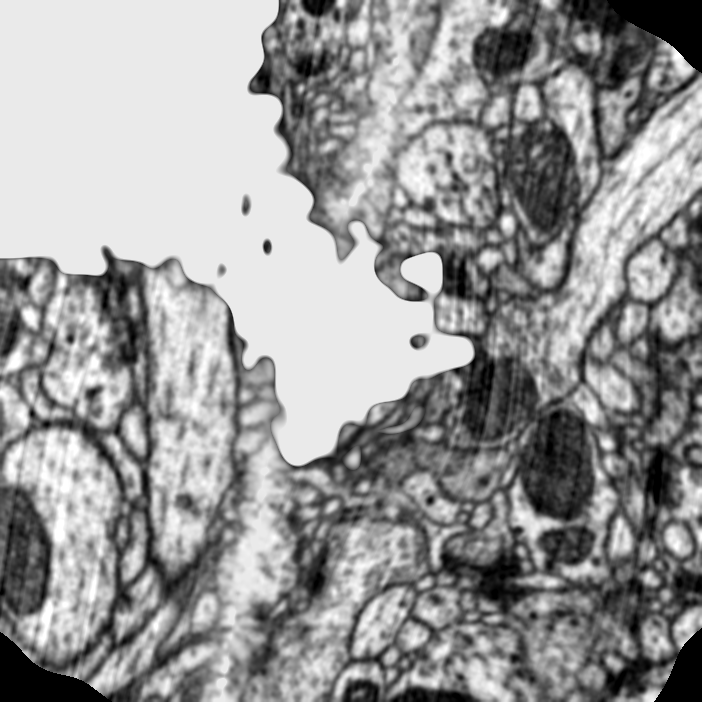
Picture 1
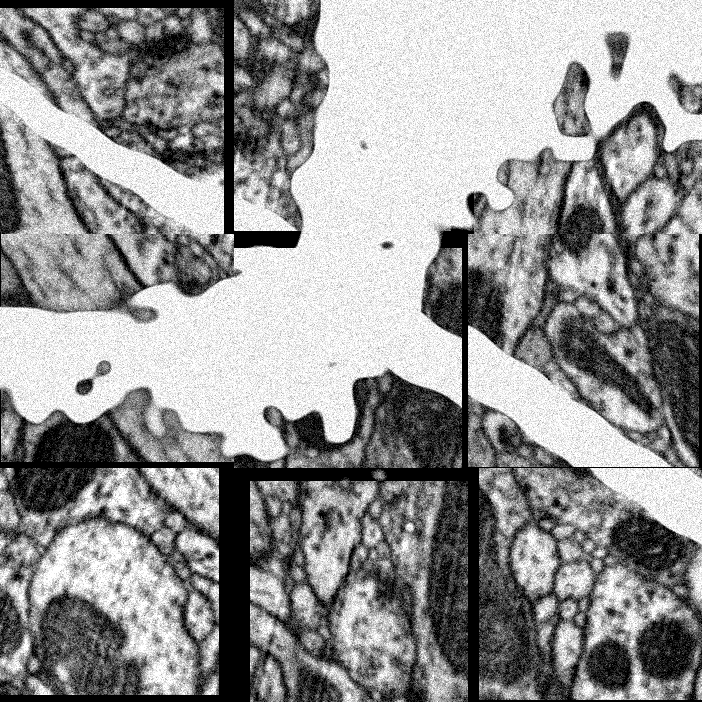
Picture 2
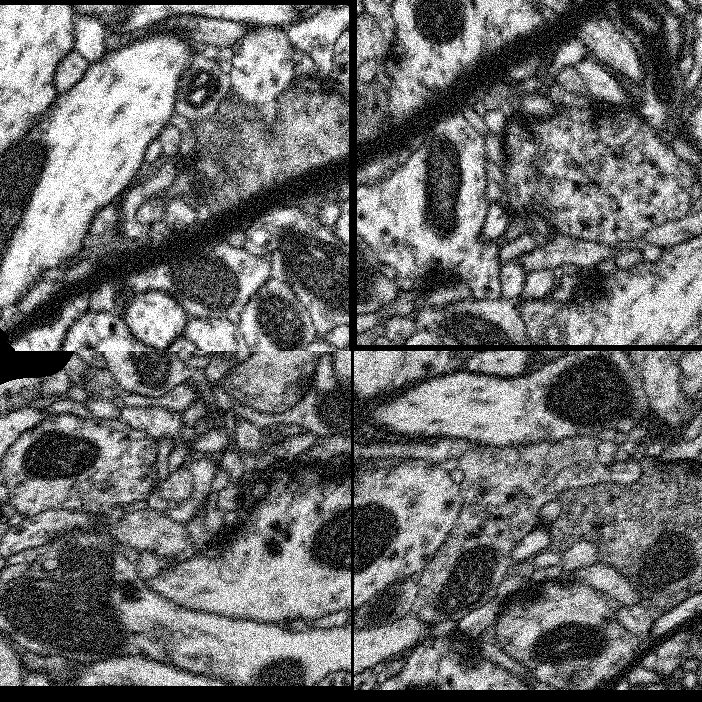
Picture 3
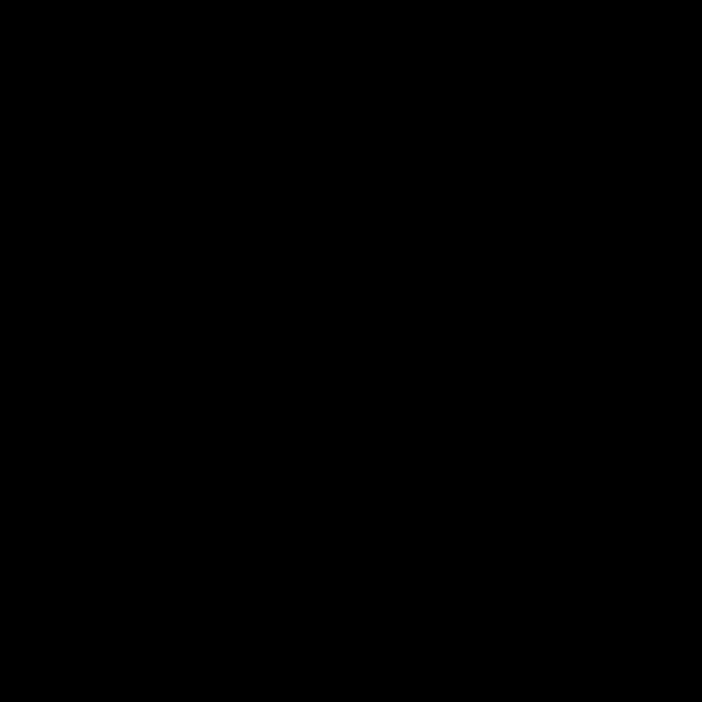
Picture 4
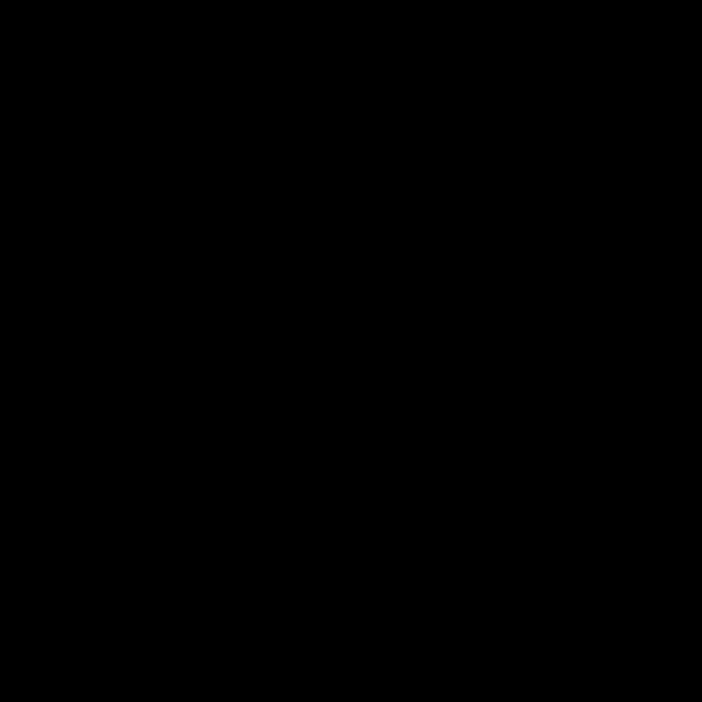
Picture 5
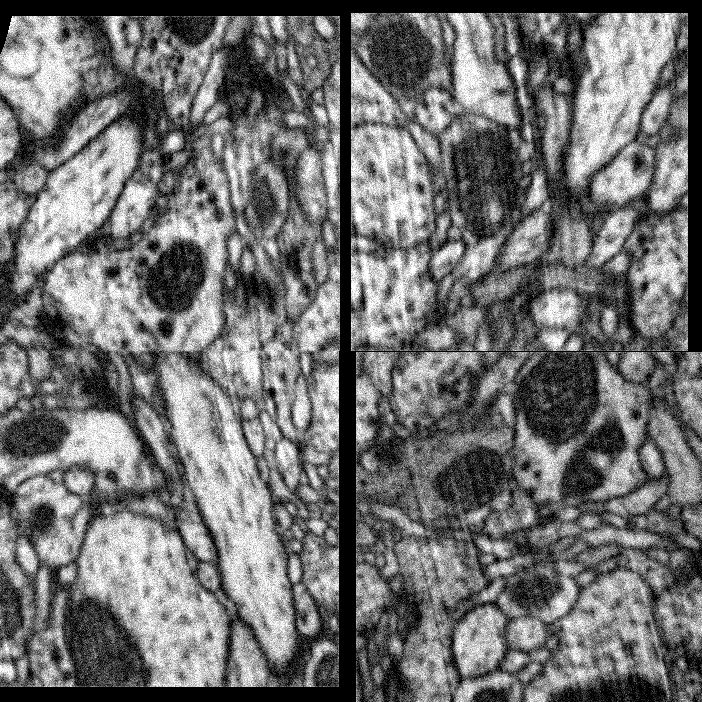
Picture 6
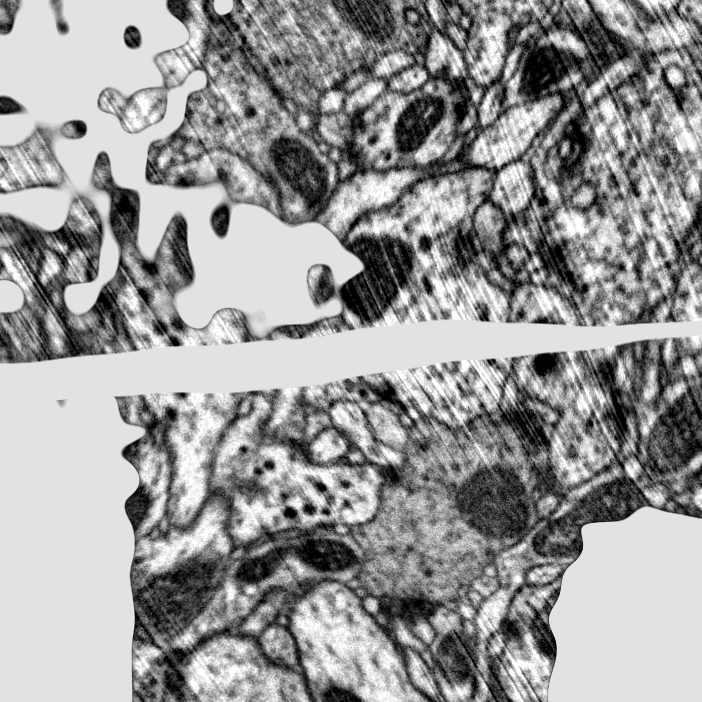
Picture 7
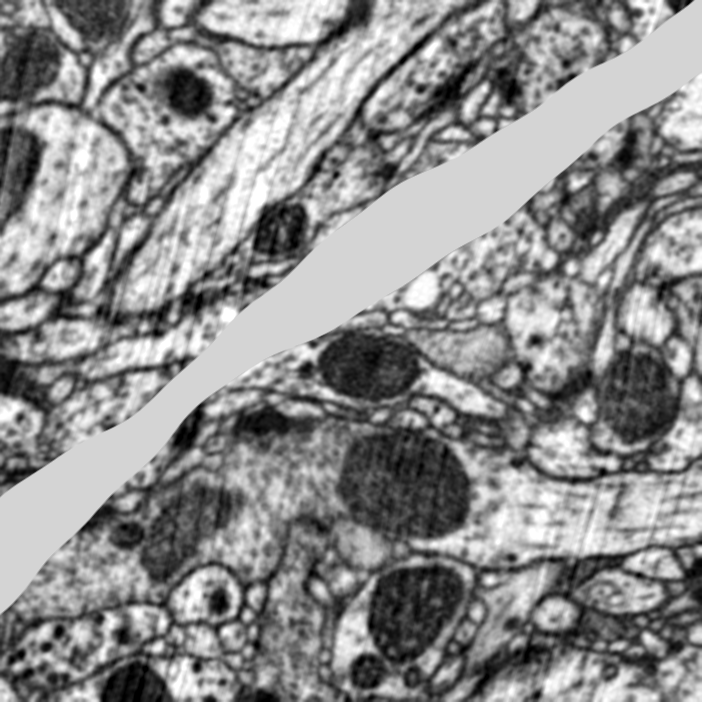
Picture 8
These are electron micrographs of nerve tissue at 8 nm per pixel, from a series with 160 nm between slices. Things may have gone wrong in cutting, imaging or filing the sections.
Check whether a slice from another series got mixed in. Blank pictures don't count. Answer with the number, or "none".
none

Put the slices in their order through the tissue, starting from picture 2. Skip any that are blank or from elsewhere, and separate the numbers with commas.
2, 8, 1, 6, 3, 7

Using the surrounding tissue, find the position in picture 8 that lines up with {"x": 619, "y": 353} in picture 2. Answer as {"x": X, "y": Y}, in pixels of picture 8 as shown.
{"x": 412, "y": 649}

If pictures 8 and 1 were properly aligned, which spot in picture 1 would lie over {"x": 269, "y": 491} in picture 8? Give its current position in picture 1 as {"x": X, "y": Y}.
{"x": 404, "y": 508}

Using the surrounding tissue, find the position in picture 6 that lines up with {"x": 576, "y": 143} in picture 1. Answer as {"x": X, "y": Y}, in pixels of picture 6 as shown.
{"x": 499, "y": 123}

